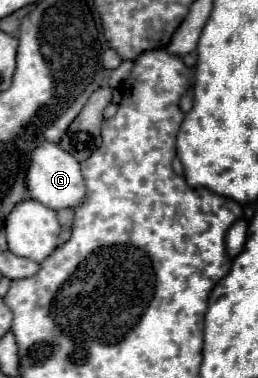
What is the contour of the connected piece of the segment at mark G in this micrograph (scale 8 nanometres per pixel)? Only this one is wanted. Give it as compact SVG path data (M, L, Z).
M39 143L39 147L31 151L31 167L27 167L27 195L55 211L77 207L85 199L85 183L77 159L67 155L57 143Z

